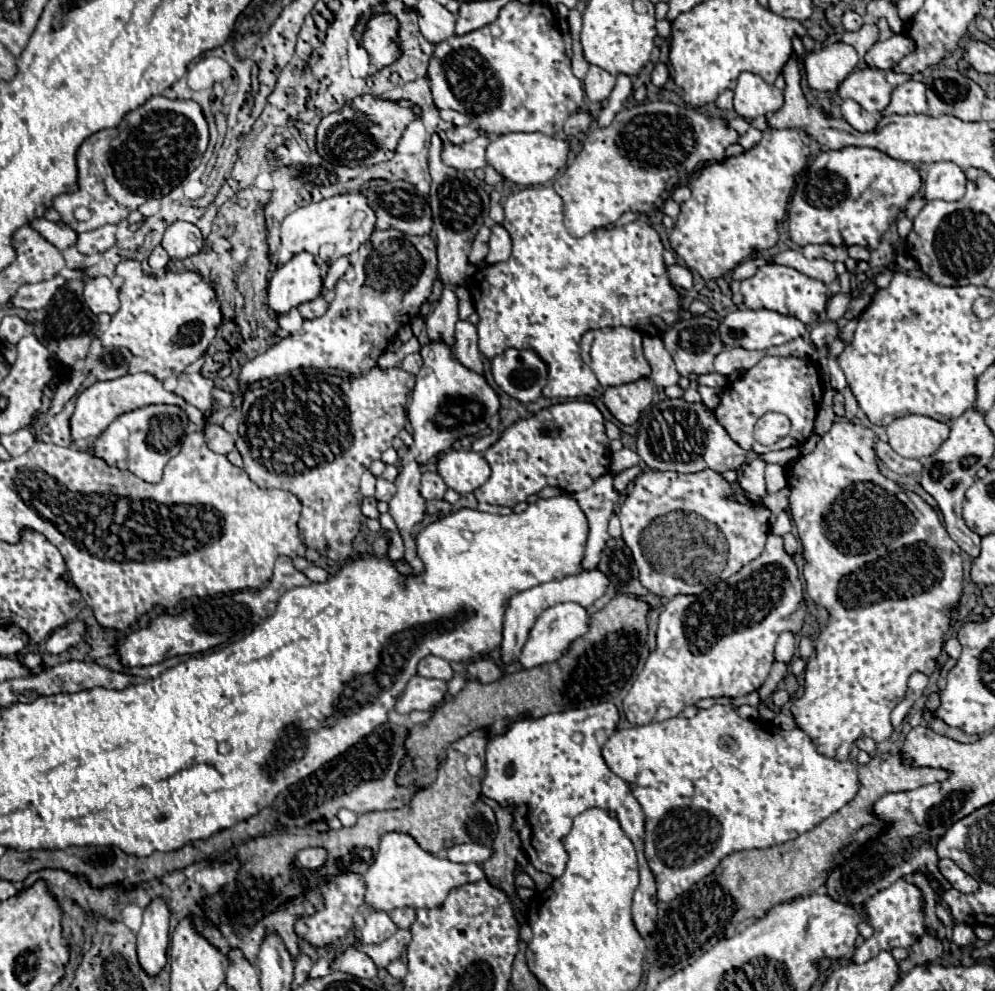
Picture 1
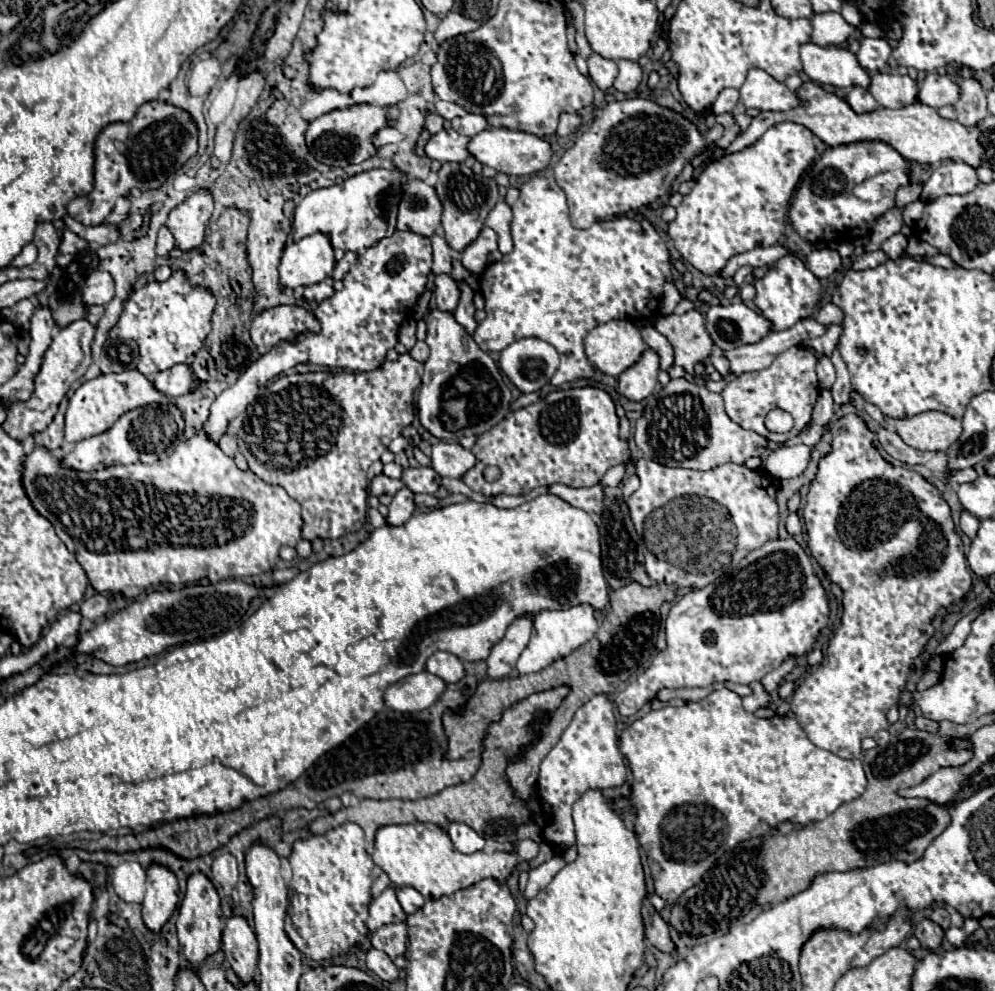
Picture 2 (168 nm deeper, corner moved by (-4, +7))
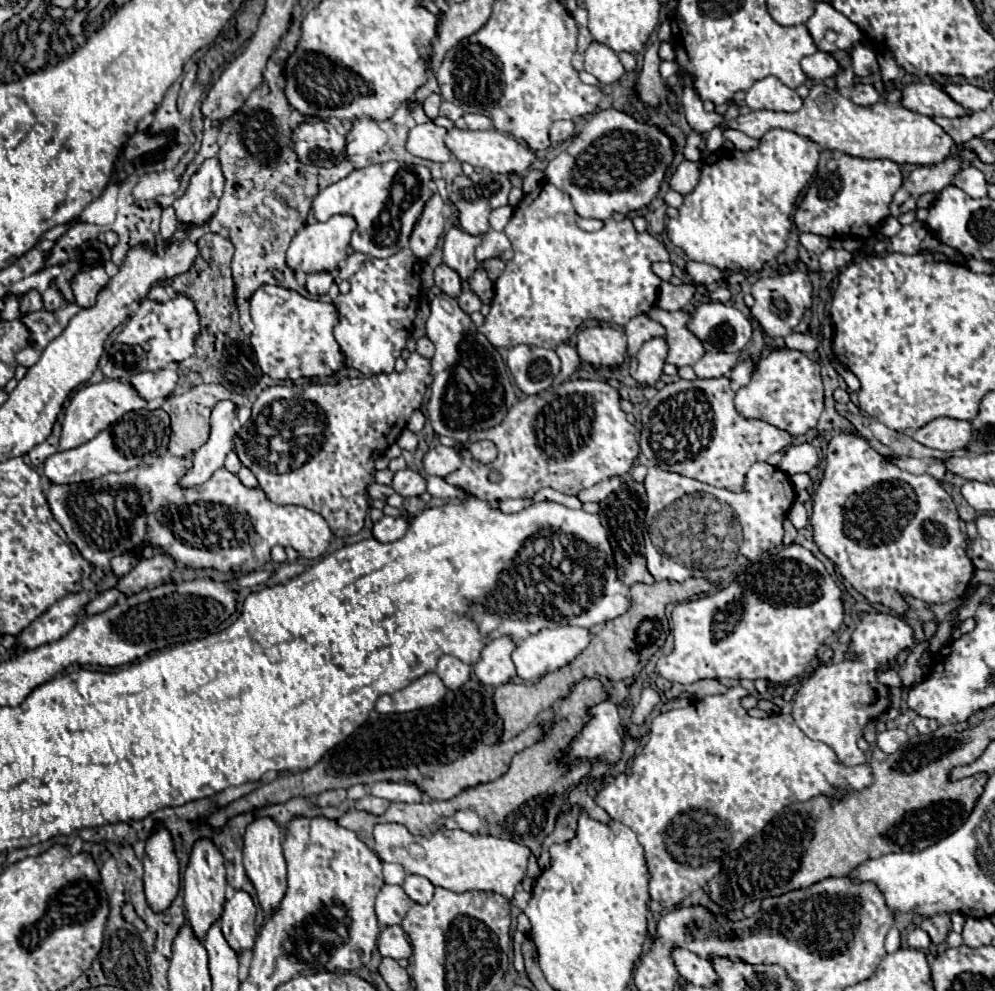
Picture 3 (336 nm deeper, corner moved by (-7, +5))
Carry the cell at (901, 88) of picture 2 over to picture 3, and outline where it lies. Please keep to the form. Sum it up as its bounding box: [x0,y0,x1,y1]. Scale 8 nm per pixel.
[902,84,972,118]

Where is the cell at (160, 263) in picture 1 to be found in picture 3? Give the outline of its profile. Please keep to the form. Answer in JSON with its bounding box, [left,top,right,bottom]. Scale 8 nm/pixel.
[160,206,178,240]

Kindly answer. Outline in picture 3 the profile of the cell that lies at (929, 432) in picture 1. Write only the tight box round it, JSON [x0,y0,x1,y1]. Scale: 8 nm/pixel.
[914,418,972,452]

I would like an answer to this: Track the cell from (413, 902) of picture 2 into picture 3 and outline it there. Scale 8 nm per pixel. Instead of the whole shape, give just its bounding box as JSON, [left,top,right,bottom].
[402,874,434,904]

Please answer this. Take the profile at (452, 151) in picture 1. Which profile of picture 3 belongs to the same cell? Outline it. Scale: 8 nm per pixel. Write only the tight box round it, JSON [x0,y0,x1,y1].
[406,122,452,162]

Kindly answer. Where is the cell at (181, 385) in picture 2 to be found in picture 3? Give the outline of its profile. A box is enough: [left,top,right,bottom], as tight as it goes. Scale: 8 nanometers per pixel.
[128,366,178,411]

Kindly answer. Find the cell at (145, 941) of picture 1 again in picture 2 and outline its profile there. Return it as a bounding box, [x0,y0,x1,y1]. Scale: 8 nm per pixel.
[143,864,179,932]

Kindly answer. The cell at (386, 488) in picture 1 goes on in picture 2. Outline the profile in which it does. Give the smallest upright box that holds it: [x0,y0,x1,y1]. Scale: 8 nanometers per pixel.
[369,474,403,496]

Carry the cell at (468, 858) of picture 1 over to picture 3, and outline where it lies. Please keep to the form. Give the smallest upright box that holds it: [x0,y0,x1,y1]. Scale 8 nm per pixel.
[446,810,482,832]

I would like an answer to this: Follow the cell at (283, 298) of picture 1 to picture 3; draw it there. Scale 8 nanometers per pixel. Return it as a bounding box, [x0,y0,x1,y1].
[288,214,356,274]

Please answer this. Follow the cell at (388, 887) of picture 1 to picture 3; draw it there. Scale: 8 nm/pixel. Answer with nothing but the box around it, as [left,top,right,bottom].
[374,824,530,898]

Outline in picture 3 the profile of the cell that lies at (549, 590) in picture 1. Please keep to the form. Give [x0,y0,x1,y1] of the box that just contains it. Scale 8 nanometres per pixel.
[474,638,516,686]

